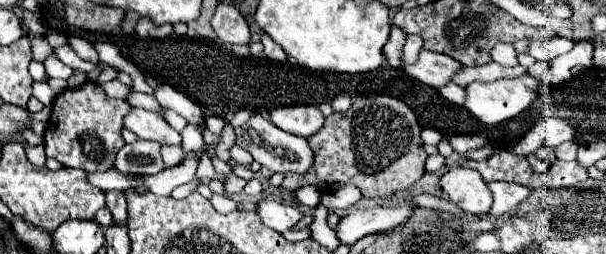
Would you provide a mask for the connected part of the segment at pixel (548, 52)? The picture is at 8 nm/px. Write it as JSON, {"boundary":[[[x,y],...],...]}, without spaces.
{"boundary":[[[555,36],[551,40],[533,40],[529,42],[529,54],[535,60],[543,60],[543,62],[551,62],[555,60],[559,54],[565,54],[573,48],[573,40],[571,38],[561,38]]]}

